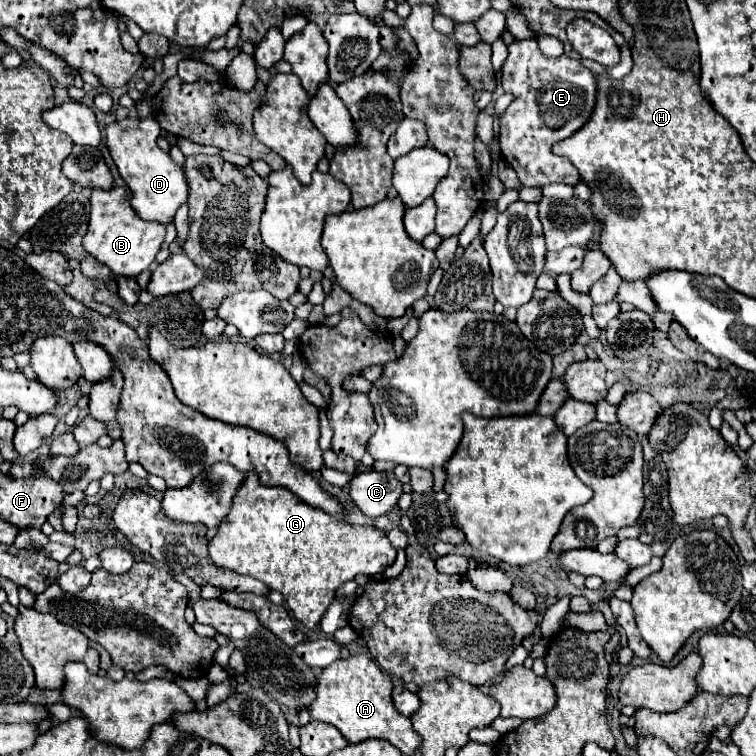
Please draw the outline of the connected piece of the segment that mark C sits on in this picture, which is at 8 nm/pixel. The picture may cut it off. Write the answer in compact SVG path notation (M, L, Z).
M362 472L350 480L350 498L372 518L390 514L402 496L402 482L388 472Z

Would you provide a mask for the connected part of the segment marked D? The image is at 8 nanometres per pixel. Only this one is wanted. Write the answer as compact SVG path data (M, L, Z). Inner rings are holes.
M152 116L146 120L126 118L106 126L106 146L110 150L110 156L114 158L114 164L118 166L120 176L132 192L132 208L142 220L168 226L174 222L178 208L188 202L188 186L182 168L172 162L168 152L158 148L158 136L160 126Z

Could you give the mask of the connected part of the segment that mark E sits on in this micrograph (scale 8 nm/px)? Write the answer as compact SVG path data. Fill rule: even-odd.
M534 38L516 40L508 46L508 52L500 70L500 82L504 92L512 92L516 100L500 116L502 156L526 188L544 188L556 182L576 186L580 174L566 158L552 154L552 144L578 132L592 116L596 106L596 76L566 54L558 58L544 56Z

